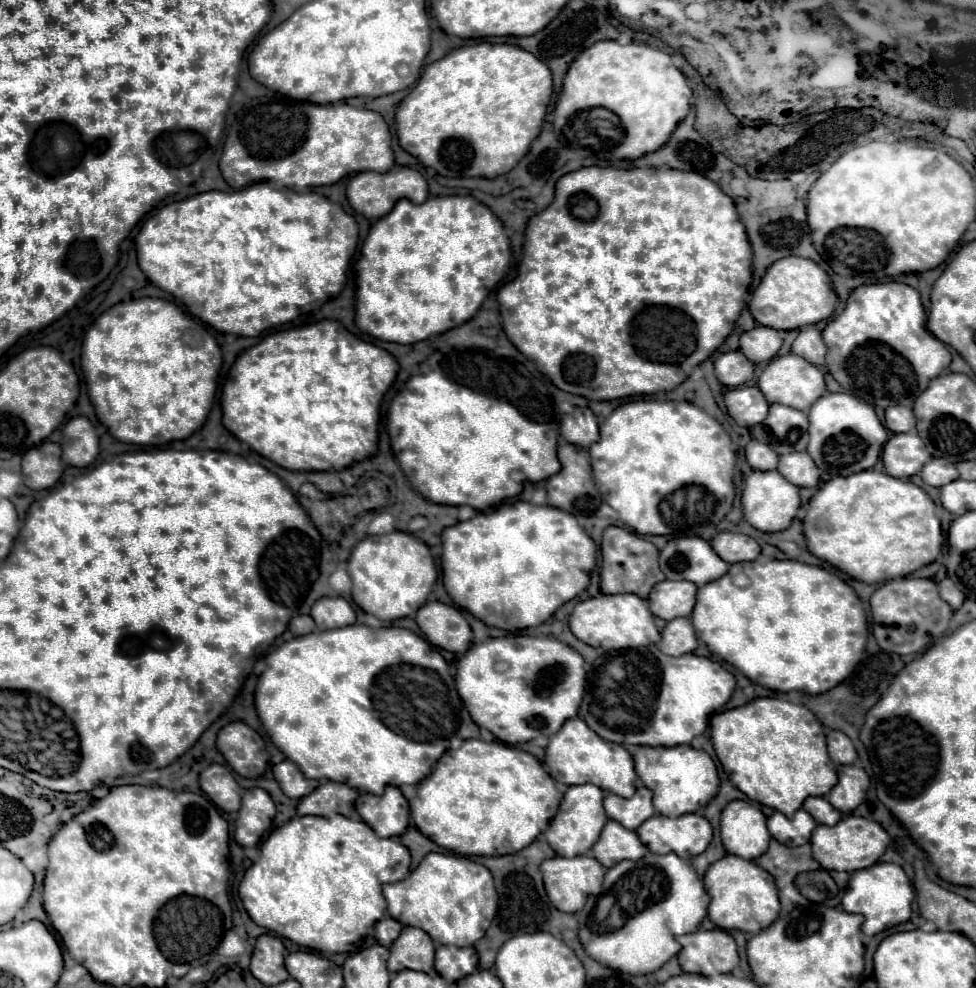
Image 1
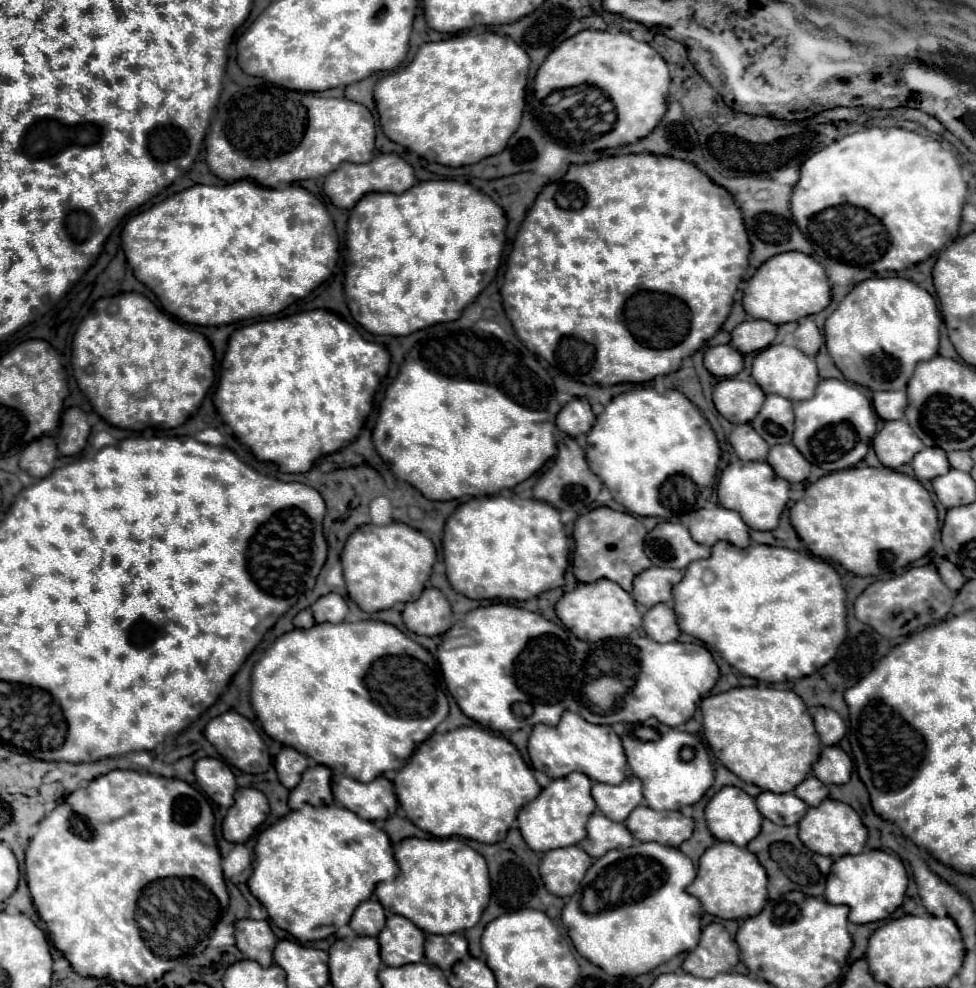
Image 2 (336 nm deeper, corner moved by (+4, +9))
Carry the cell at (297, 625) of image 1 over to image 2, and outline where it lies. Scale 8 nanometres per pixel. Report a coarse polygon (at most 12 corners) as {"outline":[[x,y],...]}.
{"outline":[[303,610],[293,618],[297,628],[311,628],[315,624],[311,610]]}

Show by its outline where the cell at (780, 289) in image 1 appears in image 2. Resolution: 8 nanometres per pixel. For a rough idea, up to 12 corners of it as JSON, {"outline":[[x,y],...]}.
{"outline":[[803,252],[767,260],[743,290],[751,318],[827,308],[825,268]]}

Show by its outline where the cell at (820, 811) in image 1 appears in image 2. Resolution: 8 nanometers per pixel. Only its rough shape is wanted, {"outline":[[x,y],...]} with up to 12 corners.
{"outline":[[807,776],[795,794],[807,806],[819,806],[829,788],[815,776]]}

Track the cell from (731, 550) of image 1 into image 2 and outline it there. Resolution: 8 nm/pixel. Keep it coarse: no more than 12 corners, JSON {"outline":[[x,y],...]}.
{"outline":[[723,506],[689,516],[695,542],[749,546],[749,528]]}

